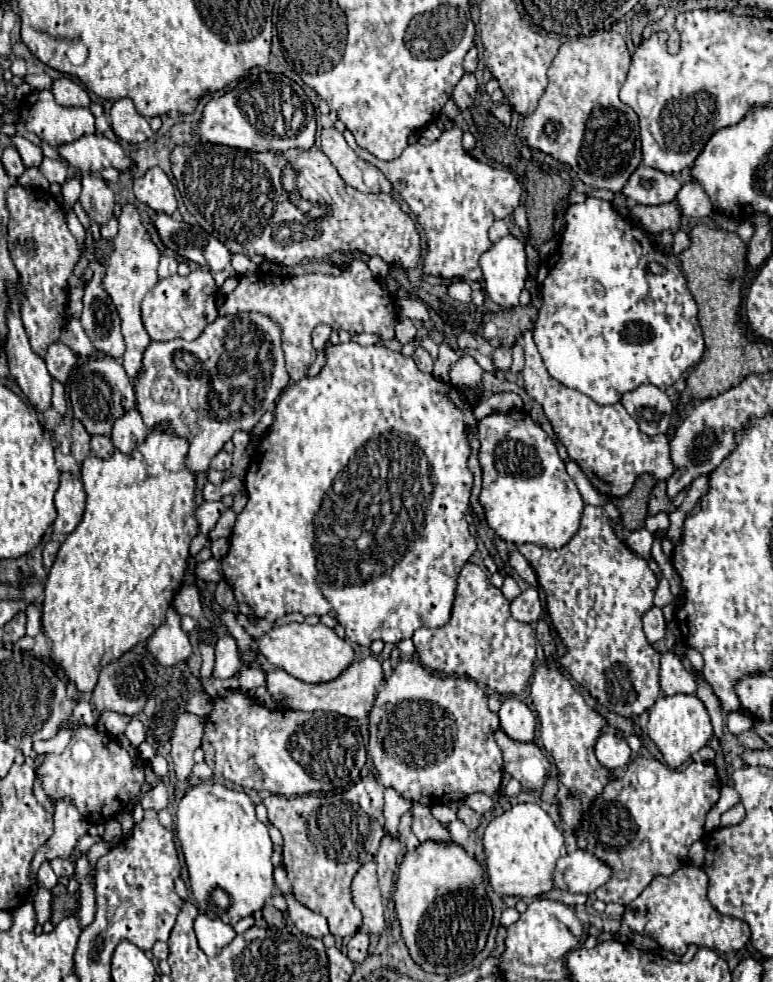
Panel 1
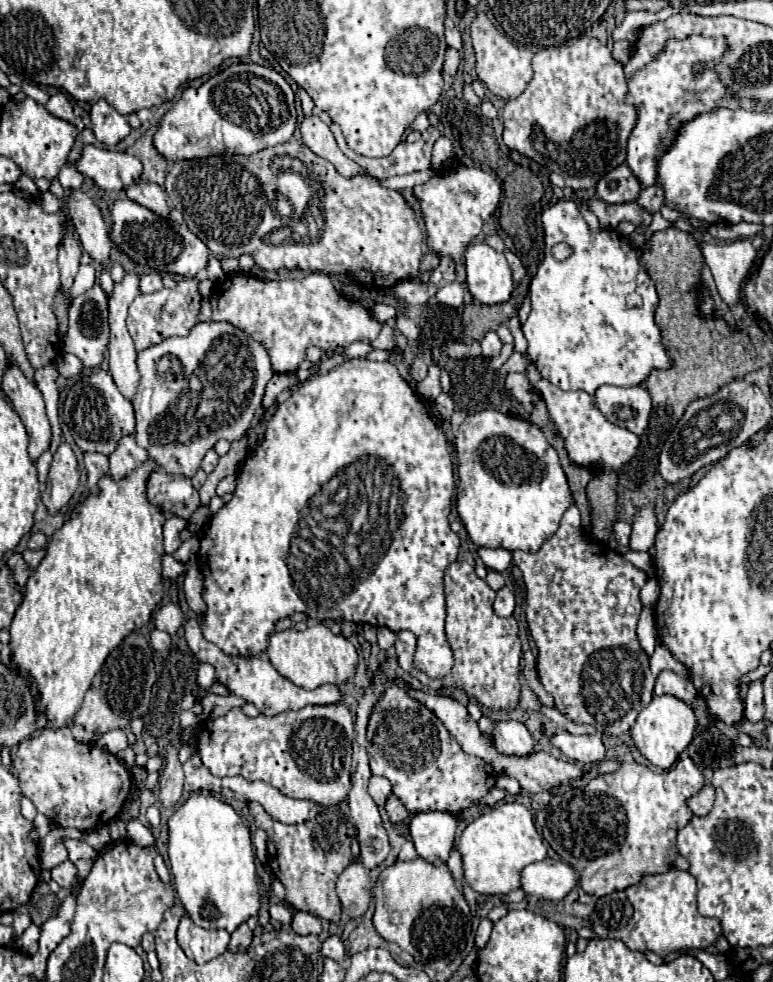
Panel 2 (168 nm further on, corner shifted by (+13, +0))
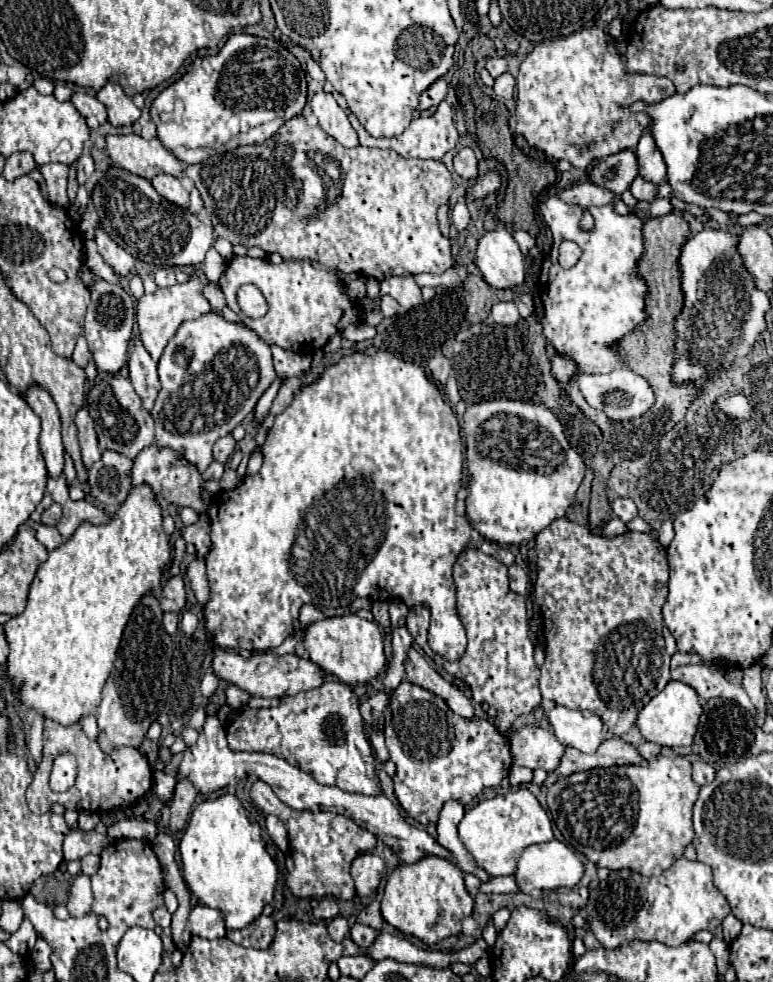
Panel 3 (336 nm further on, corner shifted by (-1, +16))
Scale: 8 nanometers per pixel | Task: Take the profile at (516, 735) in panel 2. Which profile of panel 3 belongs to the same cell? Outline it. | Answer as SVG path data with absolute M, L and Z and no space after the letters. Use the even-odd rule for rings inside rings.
M524 726L510 738L510 750L516 766L544 768L554 772L562 760L564 744L560 744L552 730L542 730L536 726Z

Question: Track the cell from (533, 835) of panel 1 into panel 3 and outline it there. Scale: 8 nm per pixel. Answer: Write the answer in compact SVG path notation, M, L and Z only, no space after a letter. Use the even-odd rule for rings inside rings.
M518 788L504 796L478 802L458 824L458 836L466 850L474 856L476 864L490 876L510 876L526 846L534 842L550 842L554 838L548 814L528 788Z

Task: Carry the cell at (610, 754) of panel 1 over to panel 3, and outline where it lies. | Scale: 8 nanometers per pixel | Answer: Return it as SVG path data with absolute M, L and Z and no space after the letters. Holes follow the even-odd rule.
M554 706L548 712L554 736L564 744L580 752L594 752L602 742L602 720L590 710L572 710L566 706Z

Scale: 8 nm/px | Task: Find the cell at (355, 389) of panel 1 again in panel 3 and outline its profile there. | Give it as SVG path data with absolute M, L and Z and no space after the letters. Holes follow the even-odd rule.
M384 350L376 352L374 356L364 356L364 354L360 354L360 352L354 352L354 354L344 356L340 362L332 364L330 368L326 368L326 372L324 372L316 382L304 386L302 392L292 400L292 404L290 404L282 414L276 416L274 426L272 426L272 432L268 434L262 452L264 452L264 464L262 464L260 472L254 474L254 476L244 478L234 490L222 490L222 492L218 492L218 494L212 498L212 504L210 504L210 510L208 510L210 526L212 526L212 532L210 532L212 550L210 550L208 558L206 558L208 582L210 582L210 596L208 596L208 602L206 602L206 606L204 606L204 618L206 618L204 630L206 630L206 634L212 638L212 642L218 644L218 646L234 646L234 648L238 646L238 648L246 648L246 650L268 650L268 648L280 646L282 640L286 640L286 638L294 632L292 624L294 624L294 620L298 618L298 612L300 612L300 608L302 608L304 604L312 604L312 606L316 606L316 608L338 608L338 606L348 606L348 604L350 604L354 598L358 598L358 596L370 598L370 600L384 600L384 602L390 602L390 600L396 600L396 598L398 598L398 600L402 600L406 606L426 604L426 606L432 610L432 622L430 622L430 632L428 632L430 648L432 648L436 654L440 654L442 658L446 658L446 660L458 660L458 658L464 654L464 650L466 650L466 630L464 630L464 626L462 626L462 622L460 622L460 618L458 618L458 614L456 614L456 586L454 586L454 580L452 580L452 566L454 566L456 558L458 558L460 550L464 550L464 546L468 544L470 532L472 532L472 526L470 526L468 518L466 518L466 516L458 516L458 514L454 512L456 492L458 492L460 480L462 480L462 440L460 440L458 420L456 420L456 416L454 416L450 404L444 402L442 394L440 394L438 388L426 378L424 370L422 370L420 366L416 366L416 364L412 364L412 362L404 362L404 360L400 360L400 358L396 358L394 354L384 352Z

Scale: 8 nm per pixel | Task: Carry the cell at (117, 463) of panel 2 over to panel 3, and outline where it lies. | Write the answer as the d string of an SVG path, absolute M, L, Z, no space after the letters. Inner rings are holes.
M156 444L144 448L136 460L134 460L134 468L132 468L132 484L148 484L152 488L152 492L156 494L156 498L164 498L166 502L178 504L178 506L188 506L192 510L196 510L198 514L206 514L208 512L208 504L200 498L200 488L204 486L202 474L184 458L180 458L178 452L170 450L170 448L160 448Z

